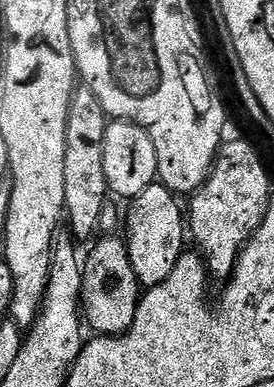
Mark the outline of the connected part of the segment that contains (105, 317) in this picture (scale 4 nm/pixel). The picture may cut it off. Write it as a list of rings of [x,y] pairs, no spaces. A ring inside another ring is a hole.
[[[106,235],[103,241],[93,242],[94,250],[85,254],[82,266],[82,311],[87,326],[94,328],[95,334],[104,337],[116,337],[120,333],[126,333],[134,326],[134,316],[138,310],[140,286],[136,275],[132,271],[132,259],[128,259],[125,240],[118,235]]]

